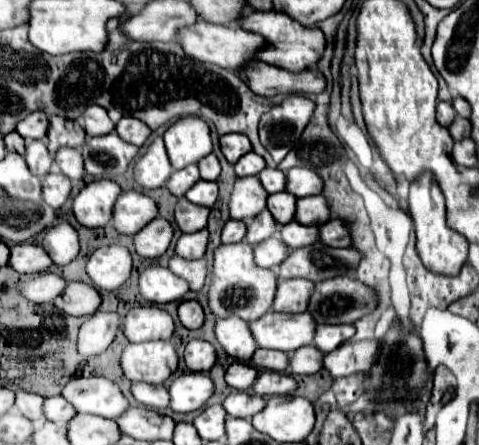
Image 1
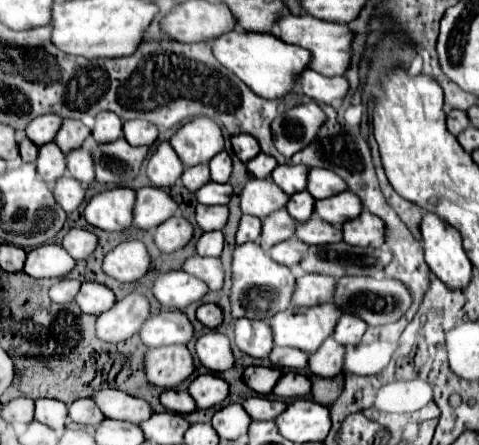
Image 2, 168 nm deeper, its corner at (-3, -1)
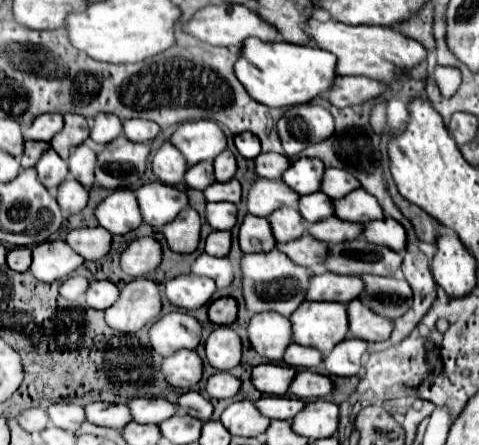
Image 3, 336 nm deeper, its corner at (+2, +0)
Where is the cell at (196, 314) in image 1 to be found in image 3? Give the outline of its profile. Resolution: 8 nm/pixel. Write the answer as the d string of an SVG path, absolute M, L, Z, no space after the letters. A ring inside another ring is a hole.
M220 297L210 303L208 307L208 317L216 325L230 325L236 319L236 301L232 297Z

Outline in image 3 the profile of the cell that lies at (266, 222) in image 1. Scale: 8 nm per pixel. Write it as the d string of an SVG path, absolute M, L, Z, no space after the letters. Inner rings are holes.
M280 207L276 209L270 217L268 223L272 227L272 235L278 243L282 241L292 241L296 237L300 237L304 233L304 225L302 225L302 215L292 209L292 207Z

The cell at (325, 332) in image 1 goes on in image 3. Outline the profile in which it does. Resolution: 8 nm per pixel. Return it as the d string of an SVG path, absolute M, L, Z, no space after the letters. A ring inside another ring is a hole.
M358 299L348 303L348 325L350 335L364 341L384 341L392 331L392 321L372 313Z

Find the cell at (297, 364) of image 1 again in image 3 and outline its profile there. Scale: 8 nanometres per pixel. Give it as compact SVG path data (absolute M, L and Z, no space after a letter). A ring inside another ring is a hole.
M344 339L330 353L322 355L322 369L334 377L352 377L360 371L368 343L362 339Z

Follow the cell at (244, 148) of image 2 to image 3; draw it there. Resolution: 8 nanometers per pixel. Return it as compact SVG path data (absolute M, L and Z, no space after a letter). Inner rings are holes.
M240 133L240 135L236 135L234 143L236 143L238 153L242 157L246 157L246 159L254 159L254 157L260 155L260 141L252 133Z

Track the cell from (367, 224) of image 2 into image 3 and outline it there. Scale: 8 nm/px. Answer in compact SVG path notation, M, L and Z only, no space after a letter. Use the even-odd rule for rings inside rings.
M390 217L366 223L362 227L362 237L368 243L384 245L384 247L388 247L392 251L402 251L404 245L406 245L406 231L404 231L404 227L398 221L390 219Z

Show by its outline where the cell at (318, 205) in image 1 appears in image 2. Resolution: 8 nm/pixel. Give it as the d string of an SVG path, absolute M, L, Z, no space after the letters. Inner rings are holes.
M345 190L337 196L325 198L325 200L317 200L317 208L315 208L317 216L321 216L323 220L327 220L329 224L345 224L353 218L359 218L359 214L363 212L363 204L359 200L357 194L353 194L351 190Z

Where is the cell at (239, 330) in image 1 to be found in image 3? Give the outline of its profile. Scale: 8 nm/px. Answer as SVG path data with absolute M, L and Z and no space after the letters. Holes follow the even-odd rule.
M258 313L248 323L248 339L254 351L268 361L280 361L290 343L290 321L276 313Z

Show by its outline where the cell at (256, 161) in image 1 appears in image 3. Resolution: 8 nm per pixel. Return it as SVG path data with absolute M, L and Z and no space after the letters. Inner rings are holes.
M260 153L254 159L254 171L258 177L264 179L280 179L282 173L288 169L290 159L280 153Z

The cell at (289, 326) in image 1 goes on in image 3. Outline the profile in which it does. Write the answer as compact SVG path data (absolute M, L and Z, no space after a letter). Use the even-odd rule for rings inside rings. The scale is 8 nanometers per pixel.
M304 301L288 319L292 323L292 343L314 347L320 353L332 351L348 335L344 303Z

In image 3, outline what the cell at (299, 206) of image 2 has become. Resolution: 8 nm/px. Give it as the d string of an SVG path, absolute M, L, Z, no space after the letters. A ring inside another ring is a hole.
M320 191L300 197L298 211L308 223L314 223L314 221L320 221L320 219L326 219L326 217L334 215L332 199L328 199L328 195L324 195Z

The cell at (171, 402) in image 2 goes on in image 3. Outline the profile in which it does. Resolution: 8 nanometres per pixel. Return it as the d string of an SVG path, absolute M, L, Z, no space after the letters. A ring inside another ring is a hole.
M186 391L180 395L178 403L182 413L188 413L200 421L208 421L212 415L212 403L198 391Z

